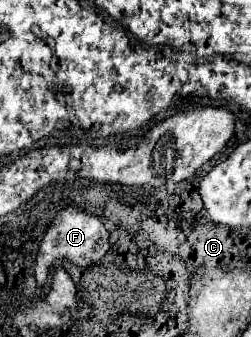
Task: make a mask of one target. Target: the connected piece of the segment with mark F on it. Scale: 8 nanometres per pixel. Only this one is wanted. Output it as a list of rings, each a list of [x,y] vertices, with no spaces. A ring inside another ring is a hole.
[[[68,207],[64,211],[60,211],[60,215],[54,219],[52,227],[46,231],[42,243],[40,243],[40,251],[38,251],[38,257],[36,257],[36,281],[40,287],[44,287],[48,275],[50,275],[50,269],[54,267],[56,261],[70,261],[78,267],[90,267],[92,263],[98,263],[110,249],[110,243],[108,243],[108,231],[106,227],[100,223],[98,217],[90,217],[88,213],[80,211],[80,209],[74,209],[74,207]]]

